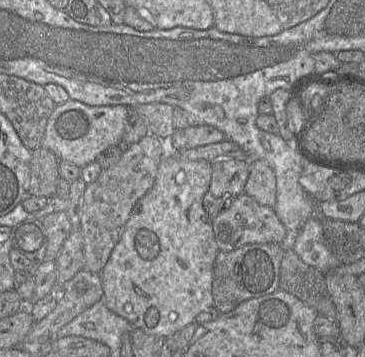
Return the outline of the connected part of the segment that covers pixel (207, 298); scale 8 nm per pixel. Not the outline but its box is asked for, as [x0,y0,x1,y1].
[100,149,220,338]

